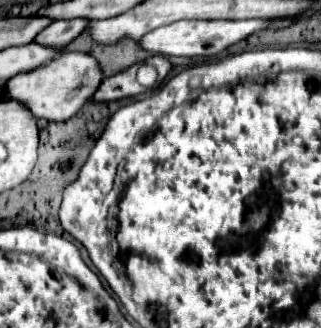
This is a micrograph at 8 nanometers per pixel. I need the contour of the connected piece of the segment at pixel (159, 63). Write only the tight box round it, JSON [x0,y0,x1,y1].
[146,54,172,82]

